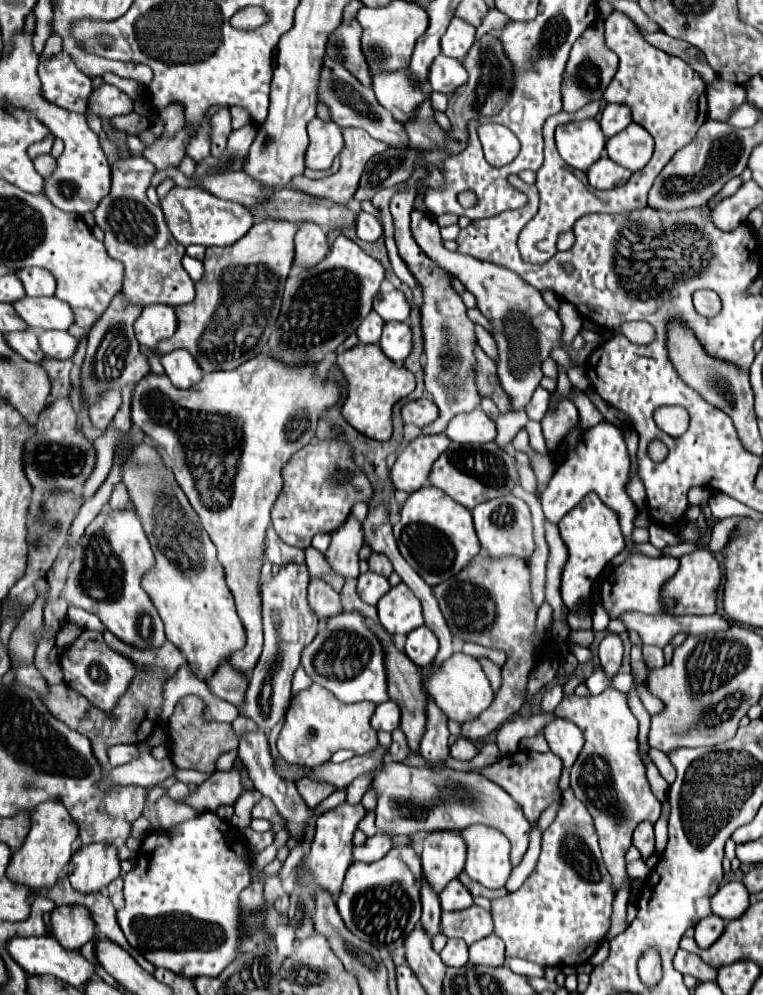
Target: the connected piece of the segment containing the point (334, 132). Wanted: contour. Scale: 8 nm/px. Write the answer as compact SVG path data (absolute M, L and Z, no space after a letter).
M314 118L308 124L308 136L310 144L306 150L306 168L328 170L332 166L332 160L340 154L344 146L340 126Z

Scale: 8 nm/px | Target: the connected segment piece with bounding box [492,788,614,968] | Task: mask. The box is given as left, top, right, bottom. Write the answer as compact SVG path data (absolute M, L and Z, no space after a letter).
M566 788L562 794L562 804L550 828L542 834L542 852L534 872L522 884L520 890L492 900L492 918L494 934L500 936L506 944L506 954L530 960L542 968L548 966L578 966L590 960L600 942L606 938L612 920L612 902L614 888L610 886L610 874L604 866L598 834L592 822L588 808L574 796L572 788Z

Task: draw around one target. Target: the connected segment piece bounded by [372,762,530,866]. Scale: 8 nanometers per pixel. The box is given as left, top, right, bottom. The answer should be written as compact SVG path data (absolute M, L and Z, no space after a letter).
M384 764L376 774L372 788L378 792L376 828L384 834L412 836L416 832L434 830L464 830L472 824L484 824L500 830L512 842L512 866L518 866L528 850L530 824L512 796L476 772L432 772L430 768L414 768L406 764Z

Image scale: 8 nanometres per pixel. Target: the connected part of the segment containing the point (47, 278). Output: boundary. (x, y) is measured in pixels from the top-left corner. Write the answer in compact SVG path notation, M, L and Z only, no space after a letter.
M22 268L16 272L16 276L22 280L28 296L54 296L56 280L48 270L44 270L44 268Z

